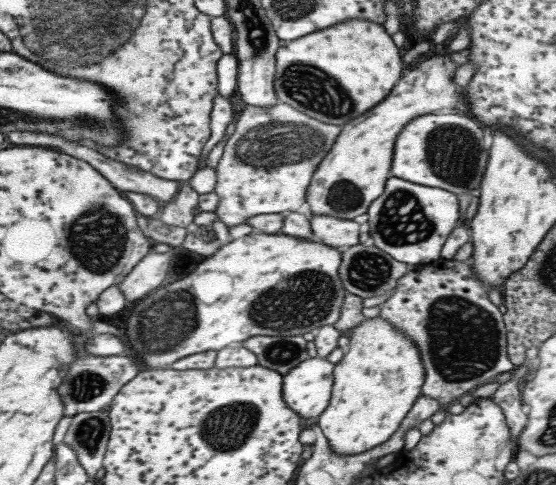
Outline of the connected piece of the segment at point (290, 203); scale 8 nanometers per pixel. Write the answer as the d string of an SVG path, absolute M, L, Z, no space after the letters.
M277 102L273 106L268 106L267 109L258 108L255 105L245 105L243 111L239 111L235 115L235 125L234 130L229 139L224 143L222 149L222 155L215 166L216 182L213 188L213 193L216 194L217 209L215 209L214 214L218 216L219 221L221 221L225 226L235 226L236 224L243 224L248 220L249 217L255 217L257 214L274 214L294 212L301 204L305 202L305 189L311 181L313 172L315 172L316 166L321 162L321 159L326 155L326 152L330 149L333 144L335 137L339 134L341 128L334 123L324 123L318 120L309 118L306 114L295 110L292 106L288 104Z

